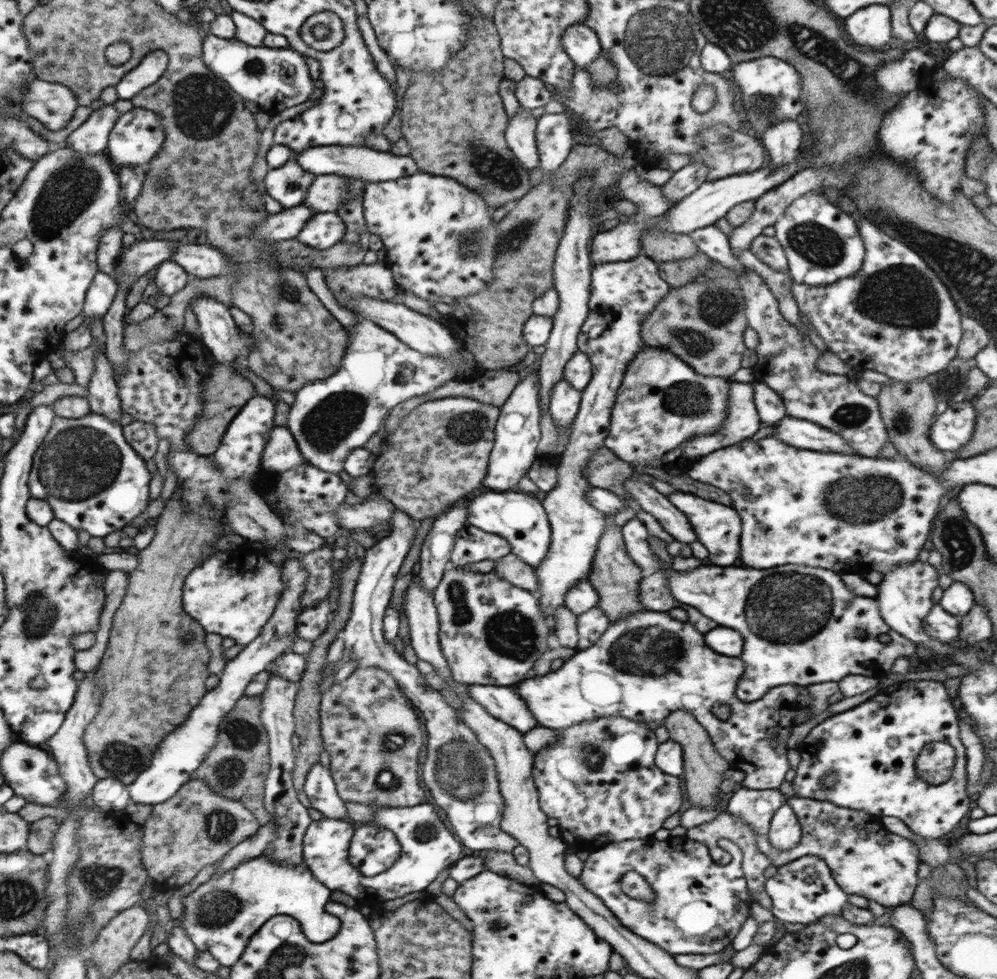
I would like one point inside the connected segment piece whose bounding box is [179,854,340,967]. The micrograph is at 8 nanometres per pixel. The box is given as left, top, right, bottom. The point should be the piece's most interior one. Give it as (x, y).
(221, 916)

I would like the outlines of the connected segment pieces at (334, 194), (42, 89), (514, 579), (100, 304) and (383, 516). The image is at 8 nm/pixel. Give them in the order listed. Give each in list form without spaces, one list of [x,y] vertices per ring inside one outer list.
[[[336,174],[320,175],[311,182],[302,206],[316,213],[336,213],[346,203],[346,197],[348,197],[346,177]]]
[[[35,79],[21,94],[21,109],[42,122],[48,130],[58,132],[74,116],[78,93],[69,85]]]
[[[512,553],[494,561],[498,562],[494,571],[500,578],[509,580],[514,586],[529,590],[536,596],[539,594],[539,582],[534,567]]]
[[[98,271],[85,298],[84,315],[104,318],[117,300],[118,283],[109,274]]]
[[[374,492],[362,503],[350,505],[344,502],[338,505],[335,517],[342,528],[371,530],[378,524],[390,522],[394,507],[385,496]]]

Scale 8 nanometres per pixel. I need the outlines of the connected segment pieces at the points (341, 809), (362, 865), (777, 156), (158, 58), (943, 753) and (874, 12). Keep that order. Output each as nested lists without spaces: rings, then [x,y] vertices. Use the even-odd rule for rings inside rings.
[[[320,762],[313,764],[306,776],[304,790],[312,808],[319,810],[330,819],[348,819],[348,809],[339,797],[335,780],[331,776],[331,769]]]
[[[373,823],[356,824],[350,841],[349,861],[367,877],[388,870],[401,855],[396,835]]]
[[[772,120],[771,125],[759,137],[768,150],[774,167],[786,167],[801,154],[804,132],[795,120]]]
[[[164,50],[150,51],[115,85],[118,98],[130,100],[142,89],[148,88],[168,72],[169,54]]]
[[[932,742],[921,750],[915,760],[916,774],[926,784],[939,787],[955,776],[955,748],[946,742]]]
[[[871,4],[845,18],[845,31],[850,40],[862,48],[883,50],[894,44],[891,8]]]

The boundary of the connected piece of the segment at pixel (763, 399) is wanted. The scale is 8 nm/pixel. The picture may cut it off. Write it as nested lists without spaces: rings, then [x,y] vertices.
[[[760,379],[752,382],[754,402],[762,422],[762,426],[772,426],[786,418],[787,410],[780,395]]]

